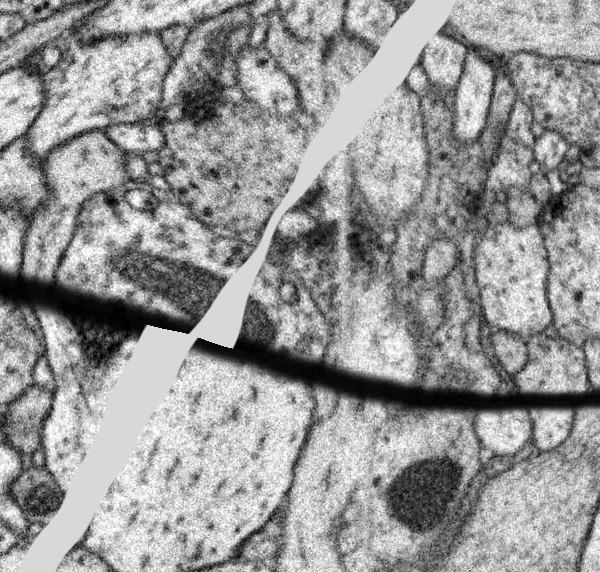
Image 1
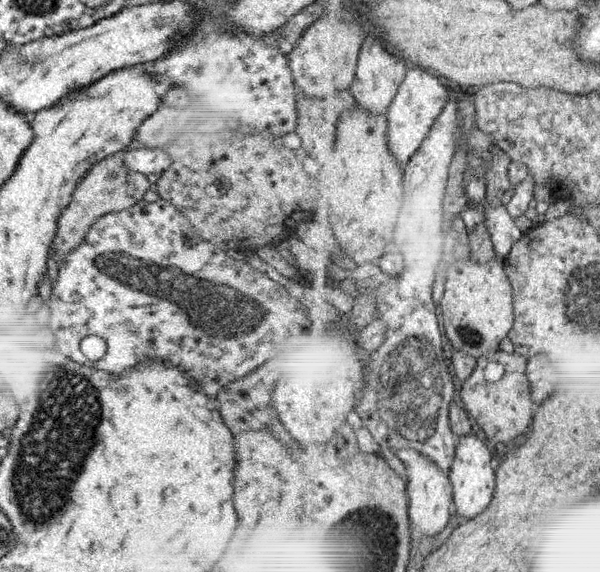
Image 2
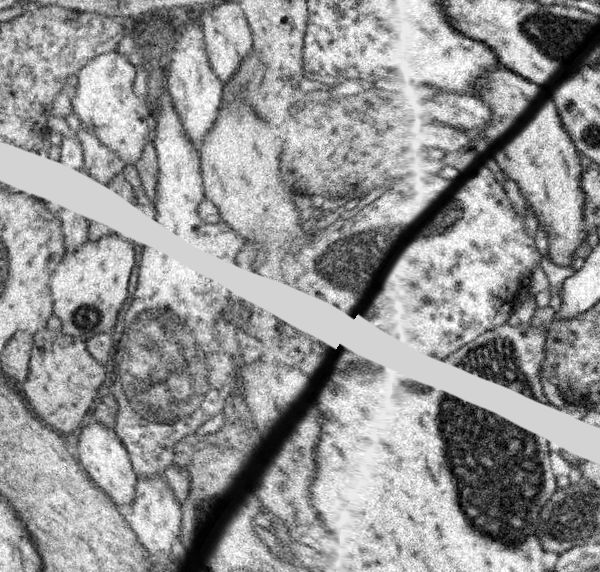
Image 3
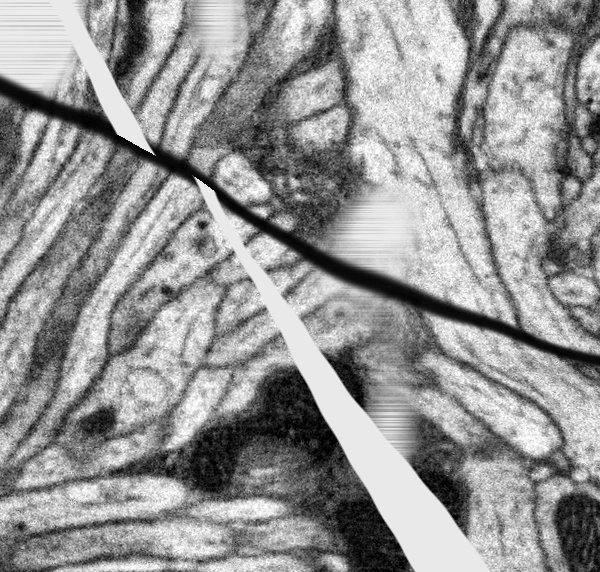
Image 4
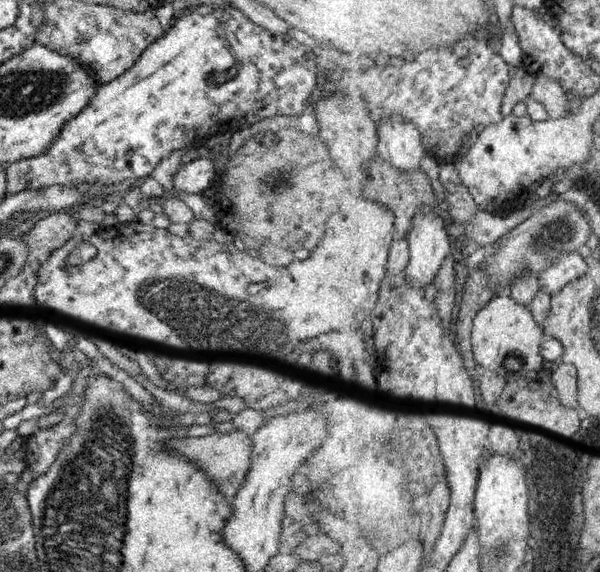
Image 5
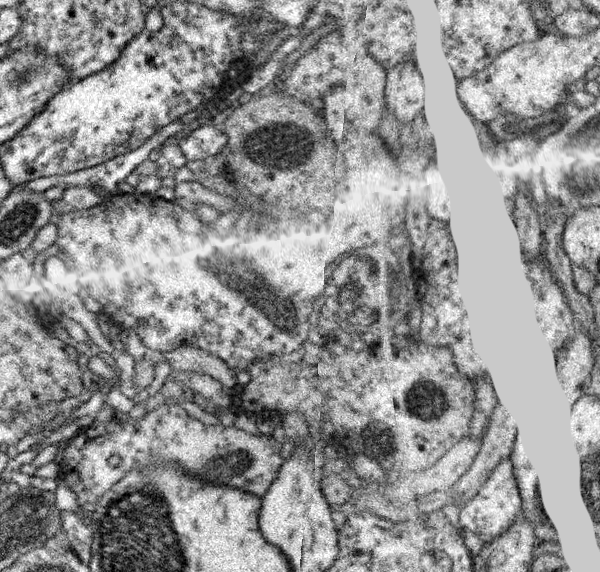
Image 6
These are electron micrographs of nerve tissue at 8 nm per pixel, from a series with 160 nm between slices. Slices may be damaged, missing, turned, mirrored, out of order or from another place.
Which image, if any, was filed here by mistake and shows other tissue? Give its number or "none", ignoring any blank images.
4

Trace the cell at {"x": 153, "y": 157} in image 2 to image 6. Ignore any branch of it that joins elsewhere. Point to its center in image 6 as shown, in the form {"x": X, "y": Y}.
{"x": 207, "y": 141}

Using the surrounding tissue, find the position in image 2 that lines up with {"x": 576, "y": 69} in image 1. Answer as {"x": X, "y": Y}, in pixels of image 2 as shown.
{"x": 557, "y": 104}

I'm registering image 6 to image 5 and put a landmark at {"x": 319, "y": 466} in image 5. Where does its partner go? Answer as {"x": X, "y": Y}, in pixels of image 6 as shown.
{"x": 365, "y": 425}

